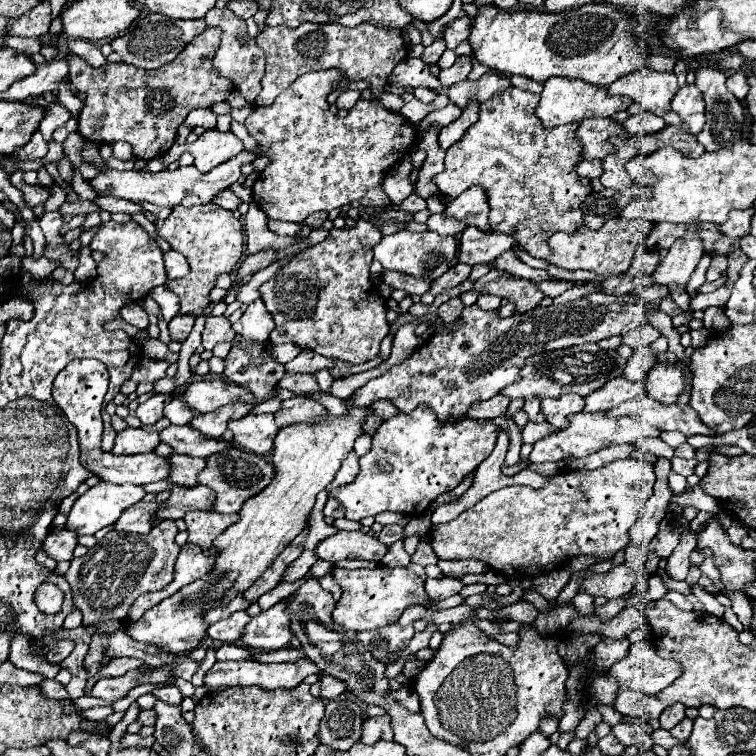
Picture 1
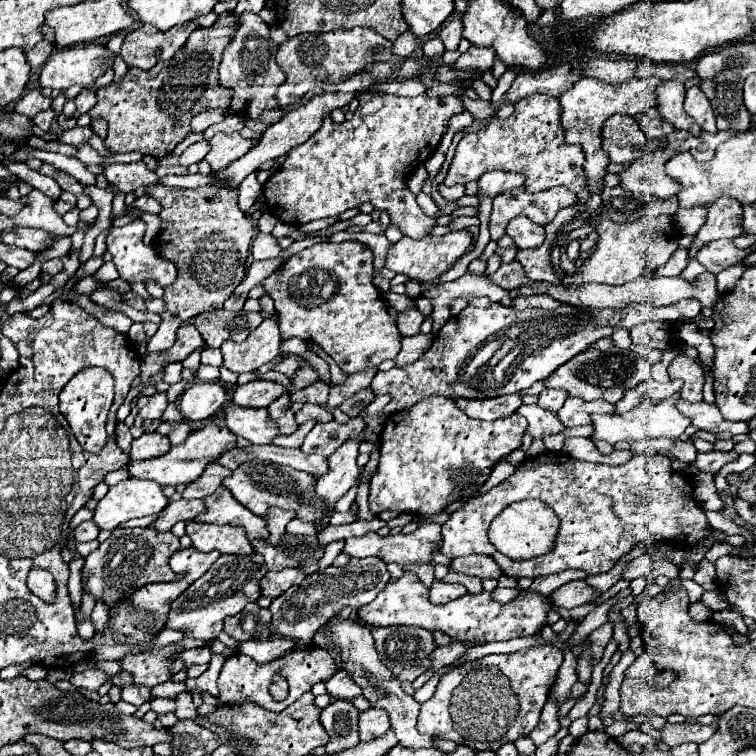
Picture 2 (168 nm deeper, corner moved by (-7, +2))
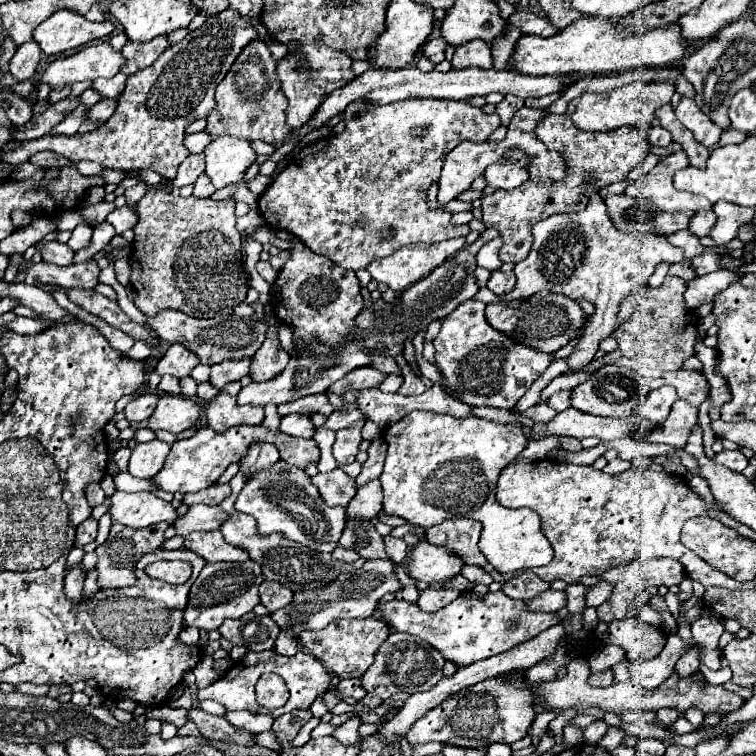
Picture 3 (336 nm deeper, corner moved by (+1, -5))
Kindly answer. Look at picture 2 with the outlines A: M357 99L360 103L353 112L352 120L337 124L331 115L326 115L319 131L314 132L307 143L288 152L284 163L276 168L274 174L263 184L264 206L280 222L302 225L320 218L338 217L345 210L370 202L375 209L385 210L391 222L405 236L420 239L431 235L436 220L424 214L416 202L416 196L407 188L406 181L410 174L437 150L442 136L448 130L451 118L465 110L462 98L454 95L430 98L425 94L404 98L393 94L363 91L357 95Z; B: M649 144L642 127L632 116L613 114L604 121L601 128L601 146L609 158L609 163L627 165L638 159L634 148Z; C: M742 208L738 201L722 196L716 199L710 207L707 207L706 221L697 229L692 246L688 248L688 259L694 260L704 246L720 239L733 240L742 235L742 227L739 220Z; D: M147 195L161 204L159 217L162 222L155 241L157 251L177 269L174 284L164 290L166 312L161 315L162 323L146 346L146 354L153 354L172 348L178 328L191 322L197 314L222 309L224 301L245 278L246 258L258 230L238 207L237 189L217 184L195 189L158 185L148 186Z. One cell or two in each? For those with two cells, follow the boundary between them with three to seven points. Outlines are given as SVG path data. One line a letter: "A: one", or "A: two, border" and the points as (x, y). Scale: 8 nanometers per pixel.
A: one
B: one
C: one
D: one

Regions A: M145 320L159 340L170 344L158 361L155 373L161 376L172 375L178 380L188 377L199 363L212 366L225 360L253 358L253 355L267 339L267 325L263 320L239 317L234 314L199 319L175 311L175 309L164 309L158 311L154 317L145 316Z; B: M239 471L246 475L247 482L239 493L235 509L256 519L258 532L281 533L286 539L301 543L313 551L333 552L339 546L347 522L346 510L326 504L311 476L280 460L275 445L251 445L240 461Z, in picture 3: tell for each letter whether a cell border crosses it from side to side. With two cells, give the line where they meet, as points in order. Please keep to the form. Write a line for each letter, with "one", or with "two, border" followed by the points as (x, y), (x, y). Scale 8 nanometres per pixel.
A: two, border (170, 345), (179, 342), (194, 354), (200, 362)
B: two, border (279, 460), (267, 469), (260, 470), (247, 480)

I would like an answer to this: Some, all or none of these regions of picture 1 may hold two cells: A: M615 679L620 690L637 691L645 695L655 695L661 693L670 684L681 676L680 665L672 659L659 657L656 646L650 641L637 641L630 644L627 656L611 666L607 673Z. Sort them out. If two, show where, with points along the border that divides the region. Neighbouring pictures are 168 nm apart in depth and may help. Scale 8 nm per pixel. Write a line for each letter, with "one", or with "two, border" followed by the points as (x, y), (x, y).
A: one

